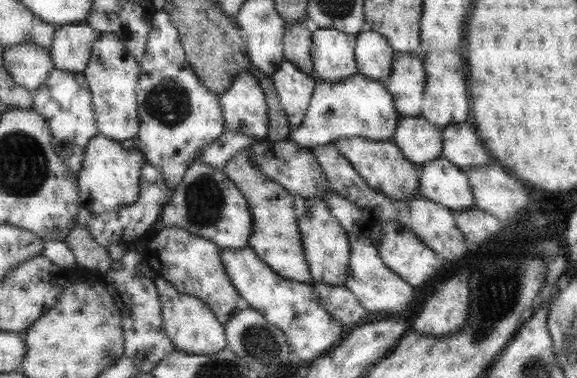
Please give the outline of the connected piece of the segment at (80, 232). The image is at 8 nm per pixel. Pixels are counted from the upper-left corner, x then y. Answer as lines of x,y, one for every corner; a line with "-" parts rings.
79,226
69,232
65,243
73,252
77,265
85,269
104,274
114,264
108,251

